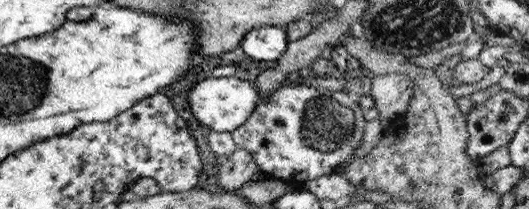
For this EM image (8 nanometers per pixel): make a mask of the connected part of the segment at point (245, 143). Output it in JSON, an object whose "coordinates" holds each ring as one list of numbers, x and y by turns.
{"coordinates":[[290,80,277,90,273,89,269,98,261,99,248,120,232,130,232,137,237,148,251,153,258,169,268,178,305,182,337,172,340,164,357,152,367,123,363,117,365,111,359,106,357,97,345,94,344,91,296,85]]}

